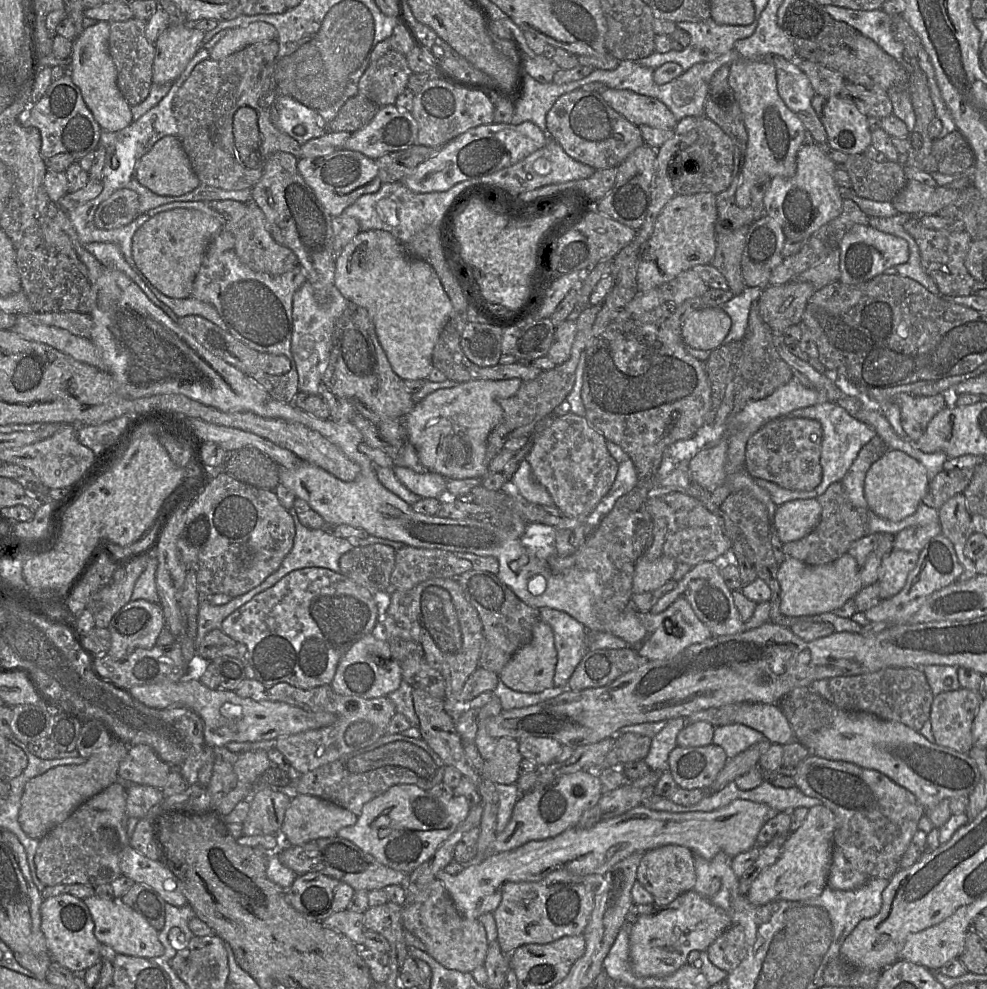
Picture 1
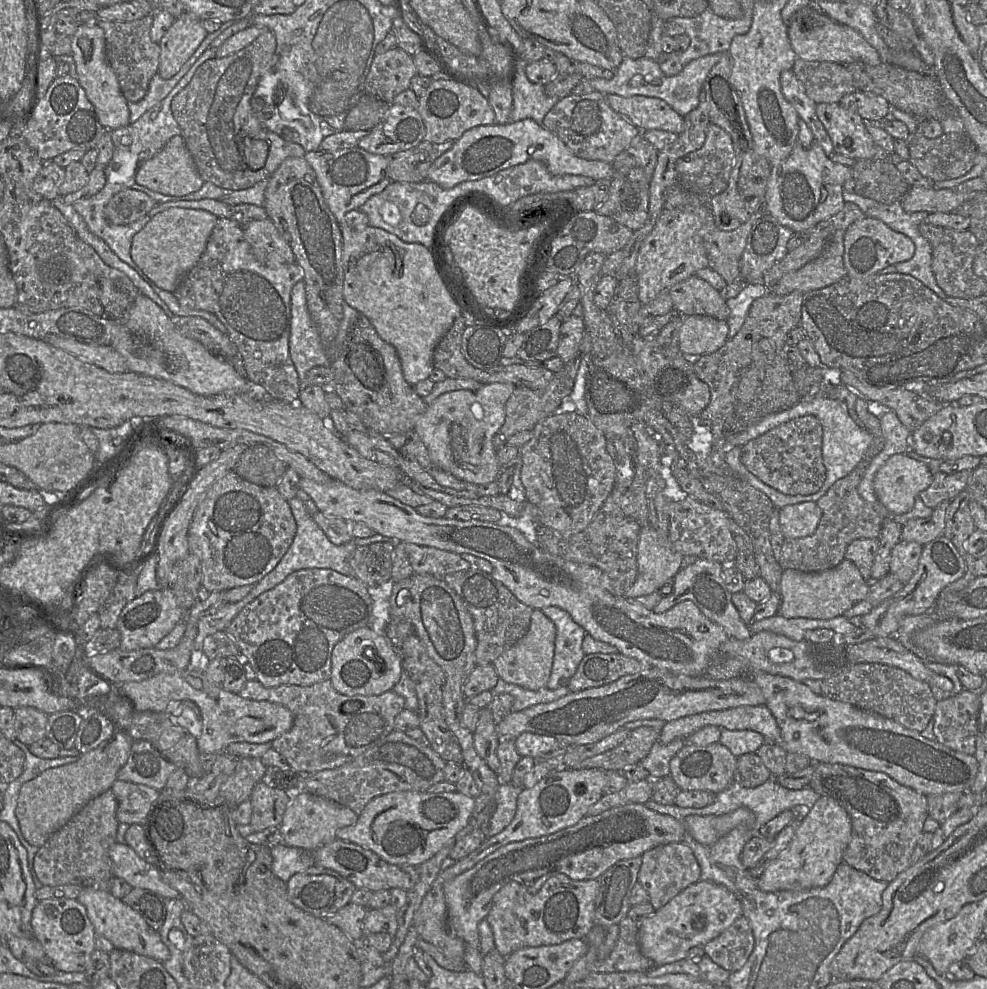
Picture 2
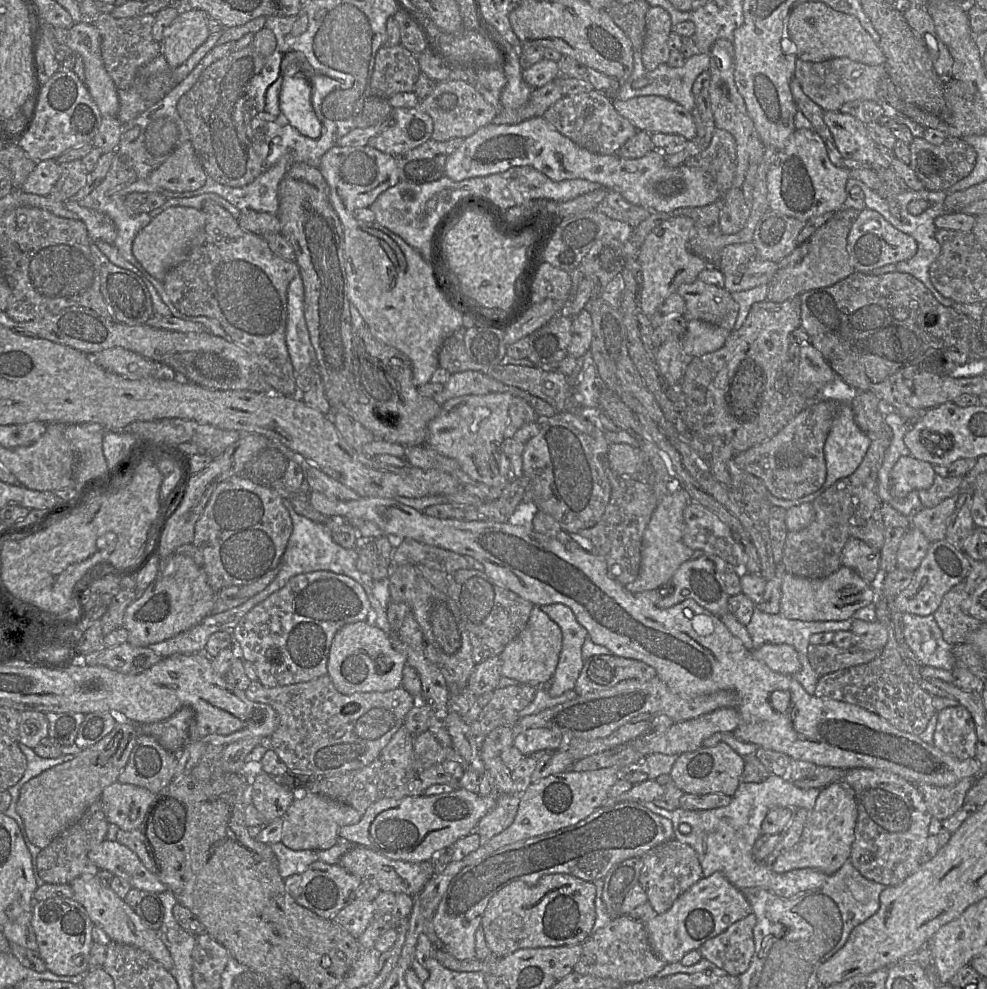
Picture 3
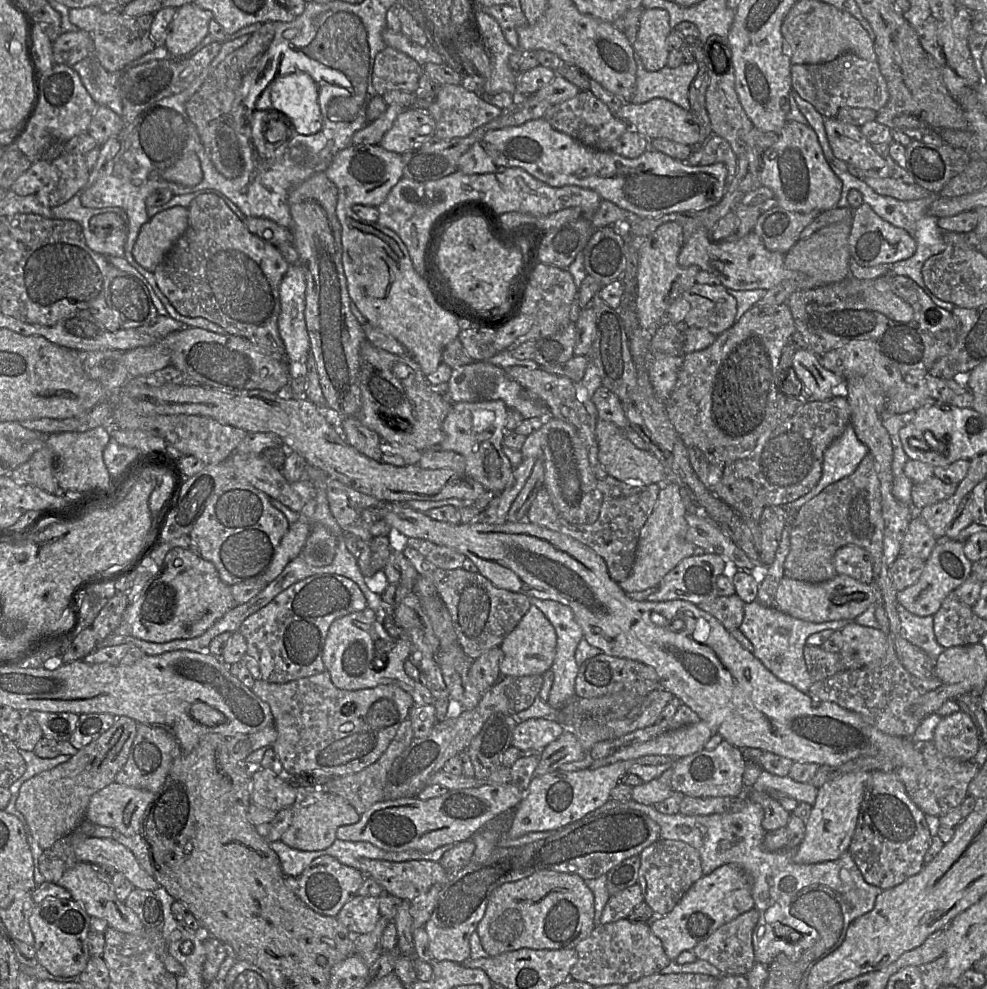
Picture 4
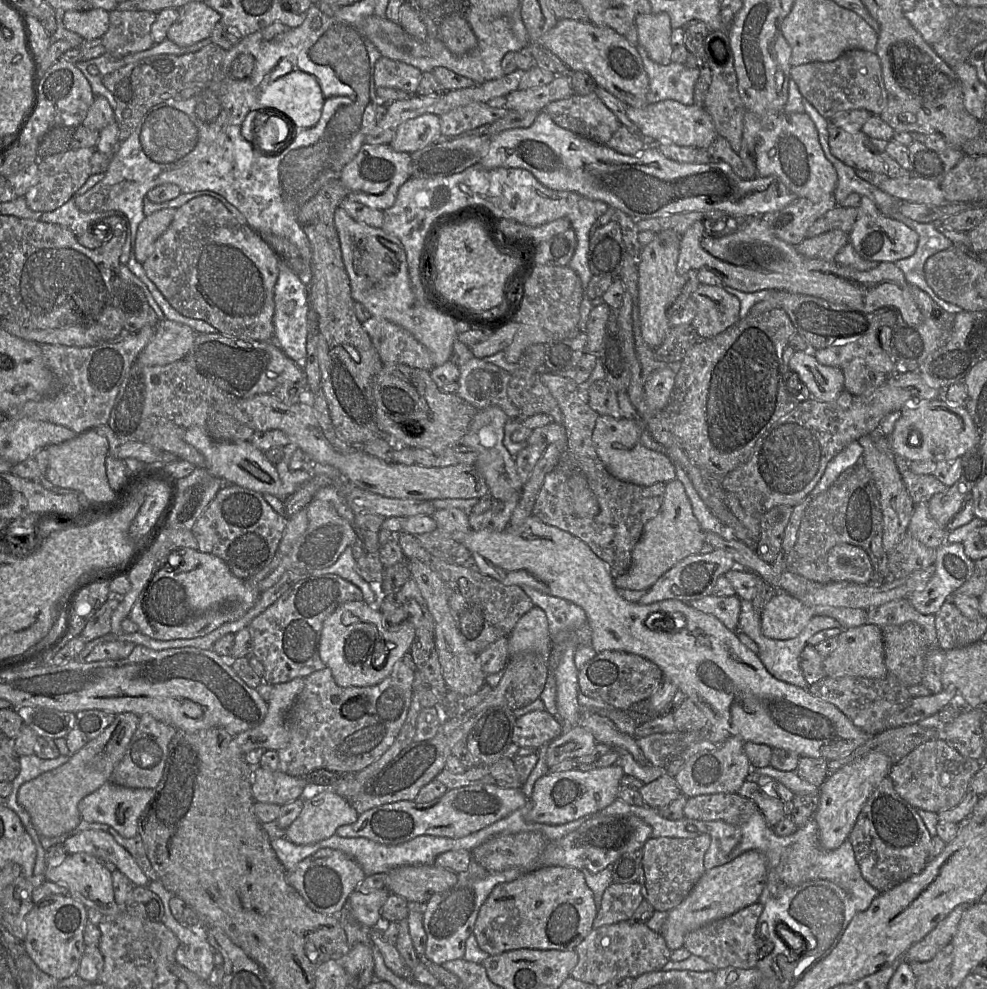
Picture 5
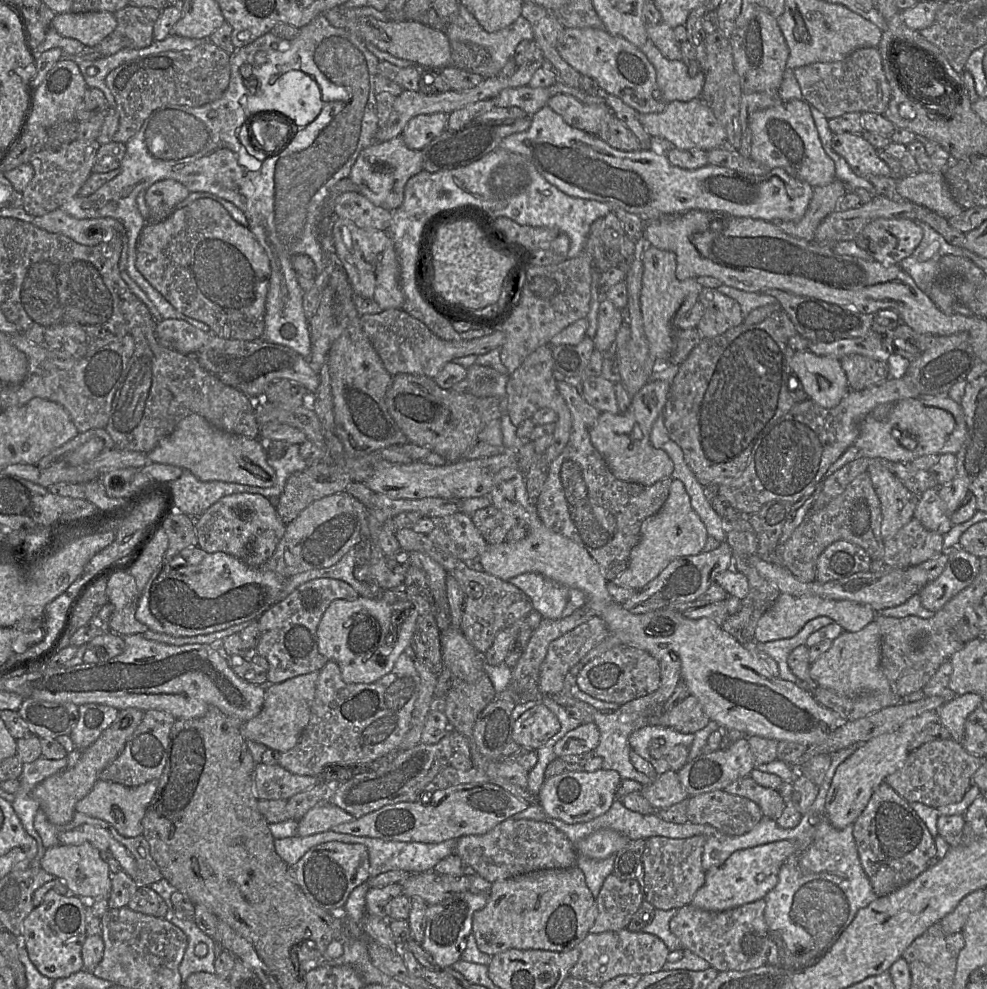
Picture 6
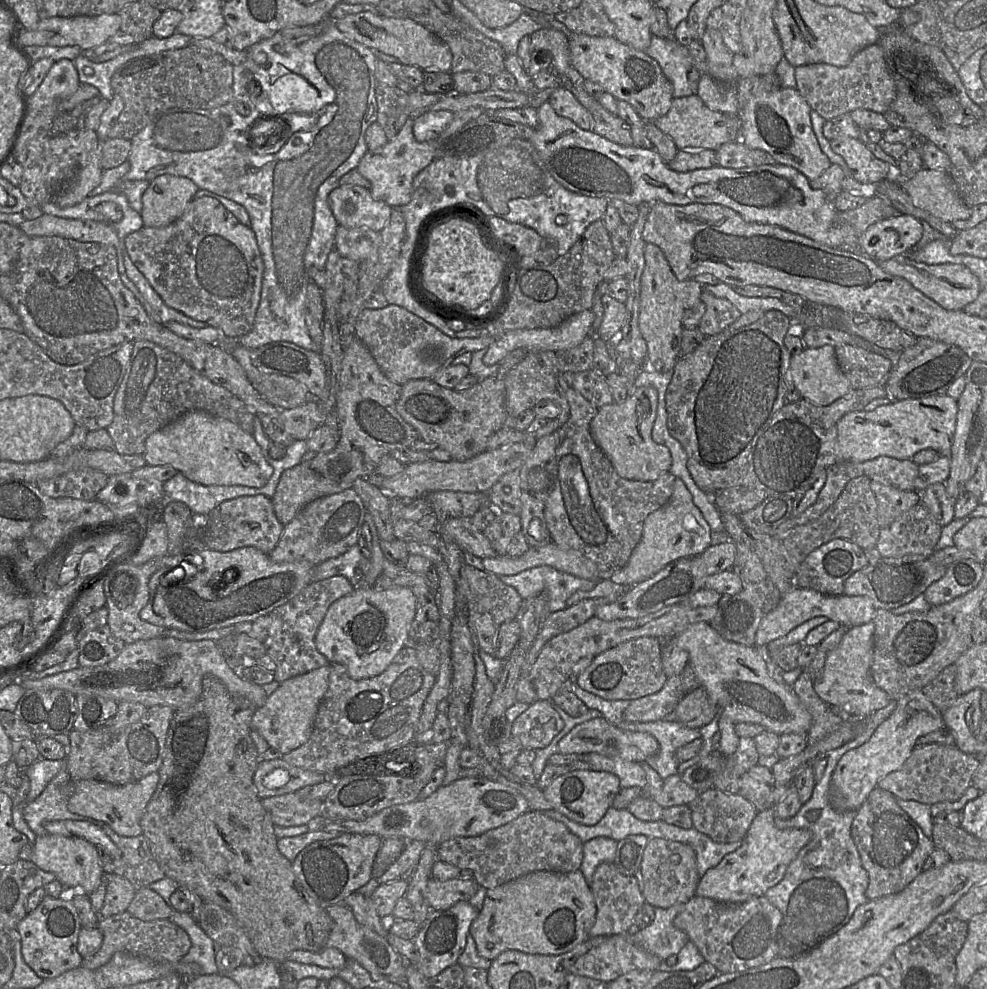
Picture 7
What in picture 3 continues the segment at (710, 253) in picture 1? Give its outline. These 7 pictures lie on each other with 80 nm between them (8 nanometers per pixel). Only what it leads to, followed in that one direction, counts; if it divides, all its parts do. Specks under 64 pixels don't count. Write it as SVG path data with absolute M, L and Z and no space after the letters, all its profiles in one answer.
M686 216L670 218L654 228L645 238L639 249L637 261L641 268L642 283L639 288L639 307L644 315L651 317L664 301L673 293L676 293L679 286L694 282L698 274L708 267L707 262L692 252L690 240L693 238L694 221Z

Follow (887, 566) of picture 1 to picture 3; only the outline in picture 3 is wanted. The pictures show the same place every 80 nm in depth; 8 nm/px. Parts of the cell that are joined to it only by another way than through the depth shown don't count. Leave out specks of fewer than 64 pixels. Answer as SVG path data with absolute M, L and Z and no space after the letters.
M910 527L902 537L897 551L897 567L915 571L928 551L930 542L923 533Z

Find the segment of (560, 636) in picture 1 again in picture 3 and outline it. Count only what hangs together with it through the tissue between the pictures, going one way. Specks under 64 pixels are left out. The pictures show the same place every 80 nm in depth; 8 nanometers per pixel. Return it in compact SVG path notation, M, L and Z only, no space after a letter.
M559 603L537 607L559 626L562 634L558 663L552 676L552 685L547 691L551 697L556 697L574 689L583 668L581 649L588 633L569 607Z

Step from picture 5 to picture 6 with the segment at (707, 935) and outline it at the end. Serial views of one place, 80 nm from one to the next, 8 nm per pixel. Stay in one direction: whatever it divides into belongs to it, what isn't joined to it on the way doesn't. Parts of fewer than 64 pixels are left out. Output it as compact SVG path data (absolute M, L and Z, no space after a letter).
M764 899L725 911L707 911L687 904L670 920L670 931L678 938L682 950L690 950L718 972L747 971L767 964L774 942L765 922L765 908Z

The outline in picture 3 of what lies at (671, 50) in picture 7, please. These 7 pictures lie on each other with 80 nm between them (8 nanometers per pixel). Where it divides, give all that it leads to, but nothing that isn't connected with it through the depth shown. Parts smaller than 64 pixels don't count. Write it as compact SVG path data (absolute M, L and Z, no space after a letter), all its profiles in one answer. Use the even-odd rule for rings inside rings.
M634 51L633 54L633 71L625 83L620 83L617 93L613 99L629 100L638 96L663 96L672 101L677 102L687 111L691 112L694 107L694 98L692 94L692 86L697 76L709 68L709 55L707 53L698 53L685 60L682 66L677 68L669 67L667 64L660 64L654 70L648 71L644 68L642 62L641 51ZM639 78L646 78L649 83L642 87L635 89L631 83Z

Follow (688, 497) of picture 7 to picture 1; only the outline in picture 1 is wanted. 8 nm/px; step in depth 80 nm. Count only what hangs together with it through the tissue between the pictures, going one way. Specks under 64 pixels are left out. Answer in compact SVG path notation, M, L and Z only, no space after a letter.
M643 553L635 563L633 594L656 590L667 581L673 580L677 564L674 559L665 555L649 560Z

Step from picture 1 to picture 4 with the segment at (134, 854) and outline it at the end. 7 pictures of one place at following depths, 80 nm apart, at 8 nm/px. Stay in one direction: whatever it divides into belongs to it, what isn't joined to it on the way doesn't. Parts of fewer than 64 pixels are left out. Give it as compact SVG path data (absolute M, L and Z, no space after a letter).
M87 837L76 845L74 852L79 862L122 873L135 888L153 891L160 886L142 869L133 853L112 837Z

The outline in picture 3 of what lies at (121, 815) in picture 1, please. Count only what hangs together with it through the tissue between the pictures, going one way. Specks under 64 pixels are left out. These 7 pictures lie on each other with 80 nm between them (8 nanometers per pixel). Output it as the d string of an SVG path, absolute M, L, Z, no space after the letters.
M96 800L85 811L81 819L57 836L49 846L42 849L37 857L37 871L47 884L70 884L82 875L97 875L100 870L88 857L91 849L106 840L109 822L106 819L103 804Z

